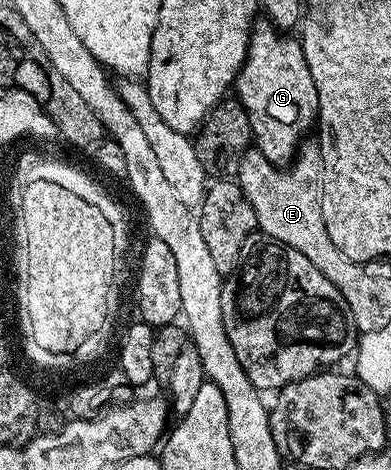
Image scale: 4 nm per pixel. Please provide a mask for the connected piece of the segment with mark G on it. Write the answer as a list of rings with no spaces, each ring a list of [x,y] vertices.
[[[272,24],[259,25],[249,34],[249,51],[245,55],[245,64],[237,73],[235,97],[249,117],[256,152],[279,167],[283,161],[288,162],[294,156],[302,142],[301,135],[314,126],[319,95],[315,91],[315,79],[311,79],[311,67],[307,67],[300,40],[296,36],[282,35]]]

